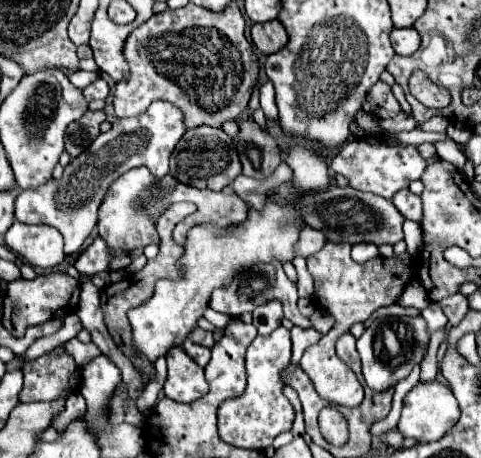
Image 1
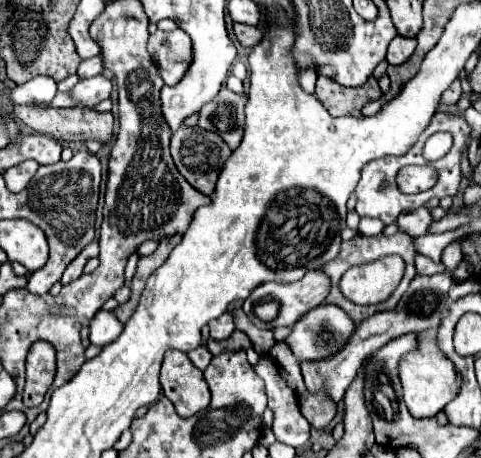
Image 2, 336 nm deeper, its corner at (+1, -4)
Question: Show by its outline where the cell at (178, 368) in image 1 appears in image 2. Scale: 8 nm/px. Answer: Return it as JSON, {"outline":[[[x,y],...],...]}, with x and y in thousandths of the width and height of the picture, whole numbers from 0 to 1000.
{"outline":[[[347,766],[335,797],[335,849],[376,910],[397,910],[435,884],[435,845],[422,814],[393,793],[380,766]]]}

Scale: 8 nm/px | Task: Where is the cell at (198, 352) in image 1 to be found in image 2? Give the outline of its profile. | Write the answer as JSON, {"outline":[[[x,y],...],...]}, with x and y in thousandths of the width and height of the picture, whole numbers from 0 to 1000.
{"outline":[[[414,753],[410,762],[393,766],[389,775],[393,775],[393,784],[401,788],[401,797],[405,797],[410,806],[418,806],[418,810],[422,810],[422,806],[435,797],[435,788],[439,788],[439,771],[435,771],[435,762],[430,762],[426,753]]]}

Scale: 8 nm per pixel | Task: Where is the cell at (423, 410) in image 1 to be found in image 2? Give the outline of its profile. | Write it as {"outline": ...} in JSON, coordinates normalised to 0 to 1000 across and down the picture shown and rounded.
{"outline":[[[871,731],[871,740],[875,740],[875,753],[867,758],[867,766],[854,766],[854,775],[842,775],[842,784],[834,784],[830,823],[838,836],[838,871],[846,880],[850,902],[863,915],[888,915],[921,897],[921,889],[950,862],[958,845],[958,819],[950,814],[942,793],[925,784],[925,775],[917,775],[900,740],[884,740],[879,731]]]}

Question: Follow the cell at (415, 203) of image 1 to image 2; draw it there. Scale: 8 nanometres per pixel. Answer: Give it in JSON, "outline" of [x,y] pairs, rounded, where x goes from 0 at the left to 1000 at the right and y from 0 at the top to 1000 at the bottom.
{"outline":[[[875,452],[875,456],[859,456],[859,461],[846,461],[846,465],[834,465],[830,478],[825,478],[825,491],[846,513],[875,517],[875,513],[888,509],[888,496],[896,491],[896,483],[900,483],[900,474],[888,461],[888,452]]]}

